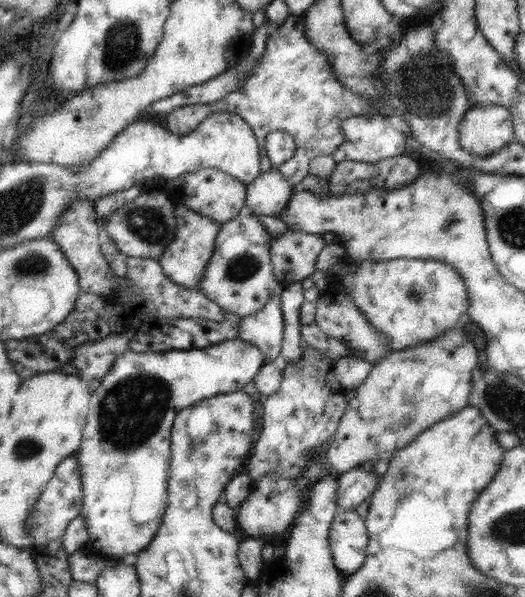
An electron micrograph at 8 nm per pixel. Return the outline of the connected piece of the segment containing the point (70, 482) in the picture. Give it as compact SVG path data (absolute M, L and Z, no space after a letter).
M76 451L62 460L55 469L55 475L46 484L45 491L38 498L33 507L31 516L27 519L29 523L29 535L33 537L36 546L46 545L53 539L60 539L66 527L72 519L79 515L82 509L82 492L81 479L79 478L79 461L77 461Z

